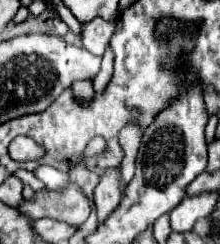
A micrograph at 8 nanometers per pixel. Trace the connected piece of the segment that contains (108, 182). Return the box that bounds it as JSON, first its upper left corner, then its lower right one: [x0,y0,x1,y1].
[95,170,121,222]

